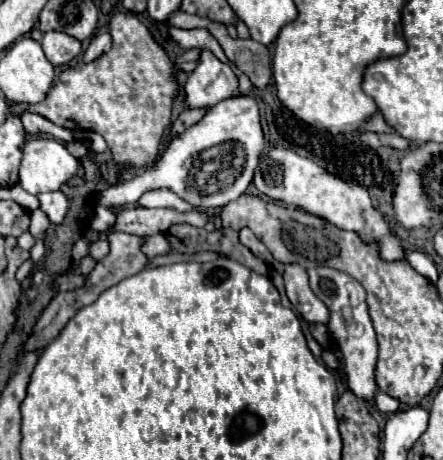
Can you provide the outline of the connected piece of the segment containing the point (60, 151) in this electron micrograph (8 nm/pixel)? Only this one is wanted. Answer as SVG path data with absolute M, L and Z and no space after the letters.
M28 135L22 147L20 185L36 195L60 189L78 169L78 161L66 151L62 141Z

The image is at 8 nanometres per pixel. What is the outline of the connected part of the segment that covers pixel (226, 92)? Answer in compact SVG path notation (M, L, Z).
M202 51L198 67L190 73L184 93L188 107L214 107L216 103L234 97L238 79L234 71L218 61L210 51Z

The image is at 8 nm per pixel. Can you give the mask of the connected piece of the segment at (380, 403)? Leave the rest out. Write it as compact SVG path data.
M376 391L376 397L374 397L374 401L376 401L376 407L380 409L380 411L384 411L384 413L396 413L398 409L400 409L400 401L398 399L392 399L390 395L386 395L384 391Z

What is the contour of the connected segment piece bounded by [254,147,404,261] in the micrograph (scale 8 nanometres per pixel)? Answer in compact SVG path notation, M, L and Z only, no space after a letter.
M274 147L260 157L260 165L254 173L254 187L274 201L282 201L286 205L300 207L316 217L330 221L332 225L336 225L340 229L356 231L364 241L374 241L376 237L380 237L382 239L382 243L380 243L382 257L388 261L402 259L404 249L400 245L400 239L390 231L390 227L382 221L382 215L378 215L378 211L372 207L366 187L348 183L348 181L340 179L338 175L328 173L318 163L314 163L306 157L300 157L298 153L294 153L290 149Z

